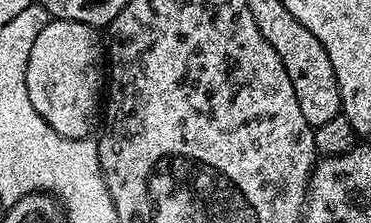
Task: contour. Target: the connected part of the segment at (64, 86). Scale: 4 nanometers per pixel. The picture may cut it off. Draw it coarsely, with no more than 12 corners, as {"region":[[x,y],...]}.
{"region":[[49,20],[32,41],[26,91],[75,141],[102,113],[102,37]]}

